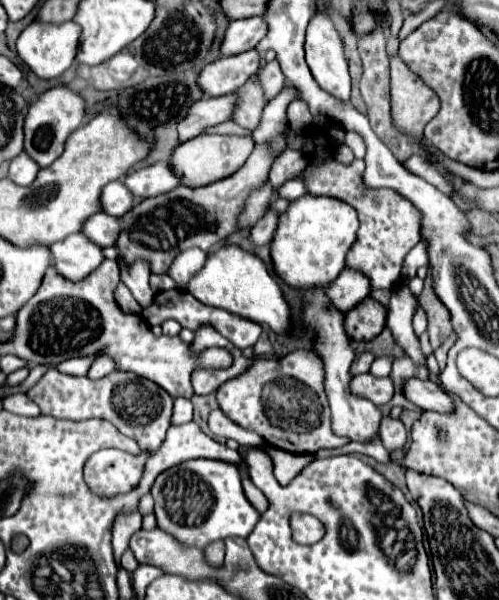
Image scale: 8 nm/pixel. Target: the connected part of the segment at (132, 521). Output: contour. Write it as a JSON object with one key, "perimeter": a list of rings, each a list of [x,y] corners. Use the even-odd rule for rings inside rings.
{"perimeter":[[[134,510],[132,514],[130,512],[116,514],[114,526],[112,526],[112,548],[114,548],[114,560],[116,560],[116,564],[120,562],[122,552],[128,548],[130,536],[140,526],[142,526],[142,514],[140,514],[140,510]]]}

